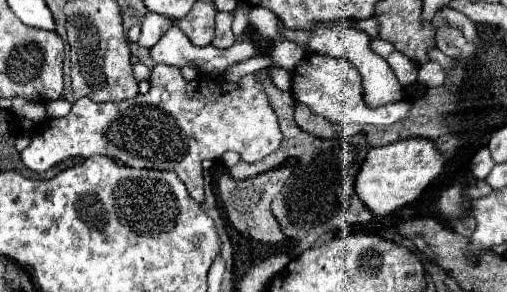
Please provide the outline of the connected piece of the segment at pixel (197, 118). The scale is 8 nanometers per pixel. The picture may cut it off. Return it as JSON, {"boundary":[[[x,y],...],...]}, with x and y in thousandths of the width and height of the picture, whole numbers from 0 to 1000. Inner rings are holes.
{"boundary":[[[314,216],[302,229],[298,305],[290,325],[270,325],[258,346],[239,353],[183,353],[164,332],[144,353],[136,394],[120,408],[93,408],[65,442],[61,490],[41,517],[41,545],[61,586],[93,586],[105,565],[140,545],[140,538],[183,538],[203,531],[227,545],[250,572],[266,579],[337,579],[365,620],[377,675],[400,688],[400,627],[396,627],[396,558],[400,545],[432,545],[444,517],[467,517],[479,551],[511,551],[535,531],[554,497],[554,442],[546,394],[531,353],[527,318],[515,298],[515,277],[503,250],[475,264],[467,284],[448,284],[436,264],[400,257],[381,277],[365,277],[353,229]]]}

